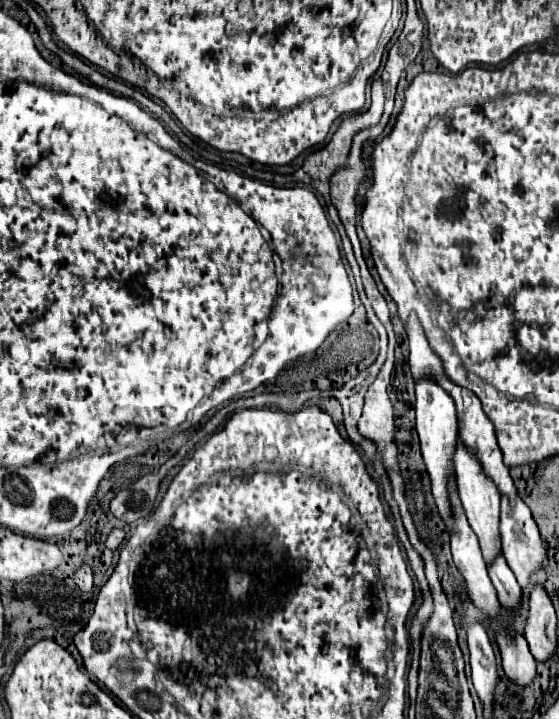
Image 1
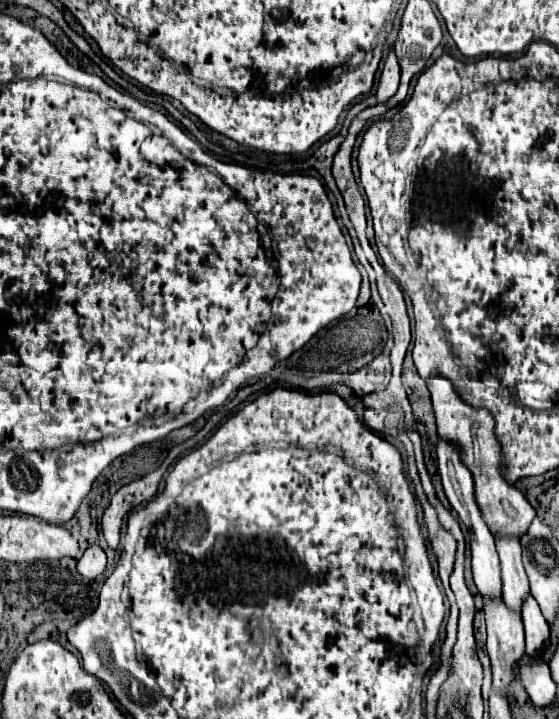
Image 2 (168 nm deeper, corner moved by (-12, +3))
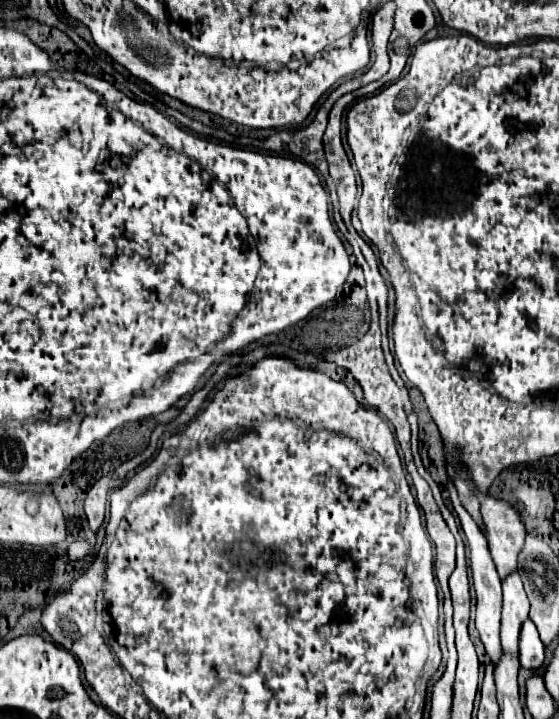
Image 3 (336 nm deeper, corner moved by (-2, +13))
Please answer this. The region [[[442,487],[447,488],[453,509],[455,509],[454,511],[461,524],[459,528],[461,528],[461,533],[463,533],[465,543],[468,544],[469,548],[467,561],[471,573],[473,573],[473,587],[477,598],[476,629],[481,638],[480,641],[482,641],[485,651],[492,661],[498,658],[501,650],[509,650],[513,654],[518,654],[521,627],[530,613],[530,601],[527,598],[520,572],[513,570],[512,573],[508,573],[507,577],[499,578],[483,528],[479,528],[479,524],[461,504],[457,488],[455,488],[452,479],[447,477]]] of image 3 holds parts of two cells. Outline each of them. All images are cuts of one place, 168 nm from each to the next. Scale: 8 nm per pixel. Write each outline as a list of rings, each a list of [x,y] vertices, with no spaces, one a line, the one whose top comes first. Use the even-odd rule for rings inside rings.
[[[446,478],[443,486],[447,488],[448,494],[450,495],[450,501],[453,504],[453,509],[455,509],[456,516],[460,521],[461,533],[465,539],[465,543],[468,544],[469,554],[467,561],[469,562],[469,567],[471,568],[471,573],[473,573],[473,587],[475,589],[476,595],[476,629],[480,636],[480,641],[482,641],[485,646],[485,651],[492,661],[498,658],[498,654],[502,650],[502,645],[500,643],[500,619],[502,615],[502,578],[499,578],[499,574],[494,564],[493,558],[490,555],[490,549],[488,547],[487,538],[484,535],[483,528],[479,528],[479,524],[475,522],[475,519],[471,517],[468,511],[463,507],[458,497],[457,488],[451,478]]]
[[[513,570],[502,578],[502,615],[500,619],[500,643],[502,650],[518,654],[521,627],[528,619],[530,601],[527,598],[520,572]]]

